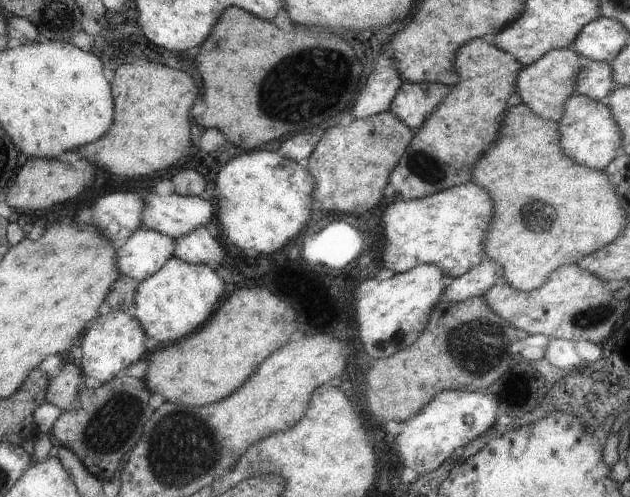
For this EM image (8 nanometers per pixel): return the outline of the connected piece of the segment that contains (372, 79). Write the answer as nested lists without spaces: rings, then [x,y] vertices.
[[[382,67],[372,71],[366,78],[366,85],[360,89],[358,97],[354,99],[350,115],[353,115],[354,119],[365,119],[388,110],[392,97],[396,95],[402,83],[394,67]]]

